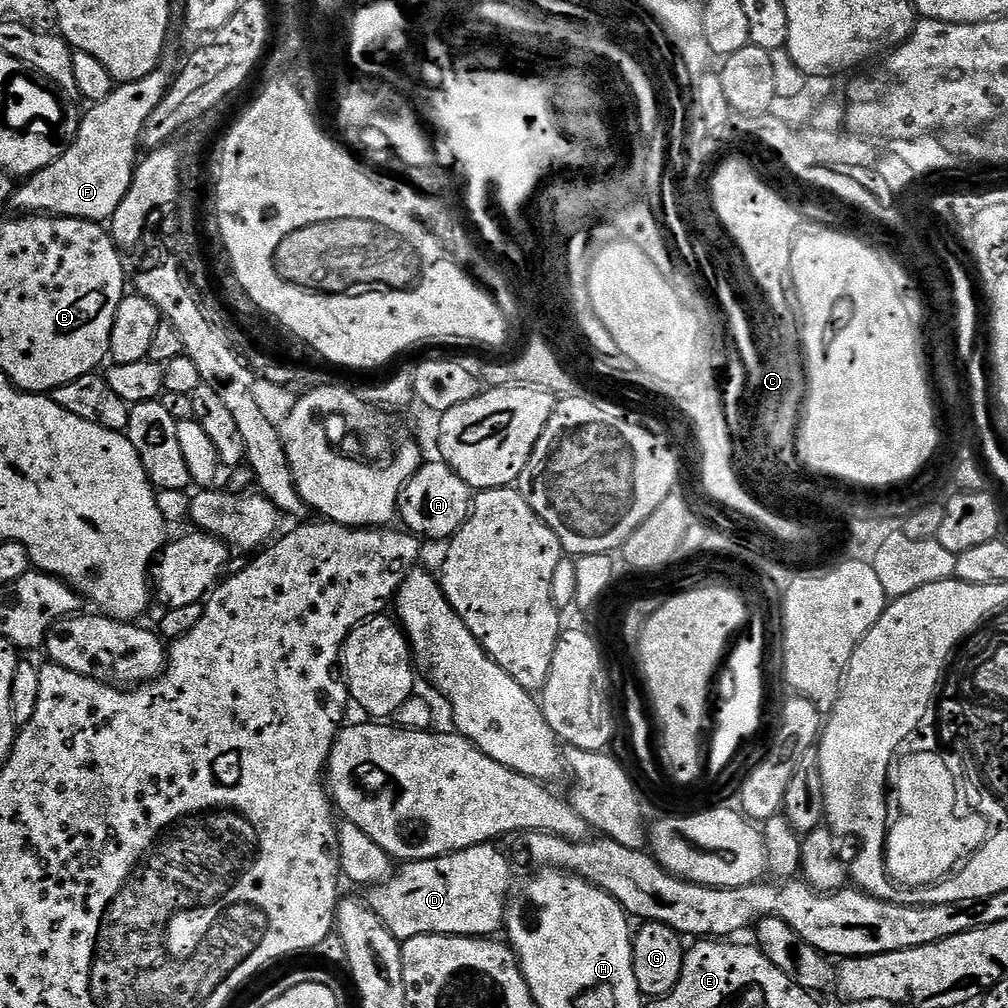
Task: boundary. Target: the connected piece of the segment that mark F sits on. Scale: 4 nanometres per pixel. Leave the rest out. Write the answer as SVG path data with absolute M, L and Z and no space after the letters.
M158 67L150 74L146 74L146 78L138 78L134 82L117 83L106 99L95 101L89 107L92 109L81 115L80 129L72 145L58 159L50 162L50 166L27 177L21 183L24 185L21 188L19 185L13 191L11 207L16 207L15 211L20 214L47 214L97 222L111 221L114 210L118 210L122 198L126 198L126 190L130 190L132 185L132 175L136 172L138 157L142 152L140 139L144 133L146 118L154 114L158 102L162 102L162 98L168 93L168 87L172 85L173 73L171 71L168 73L166 68Z

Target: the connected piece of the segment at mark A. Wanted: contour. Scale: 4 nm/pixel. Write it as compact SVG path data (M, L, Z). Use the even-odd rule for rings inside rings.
M421 463L420 468L410 477L400 491L398 520L407 531L432 540L447 541L466 522L472 508L473 489L450 465ZM404 523L404 524L403 524Z

